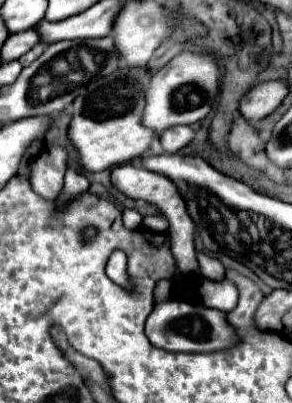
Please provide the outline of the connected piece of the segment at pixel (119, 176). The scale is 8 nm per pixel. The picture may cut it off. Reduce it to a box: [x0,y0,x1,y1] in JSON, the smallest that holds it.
[112,163,198,273]

